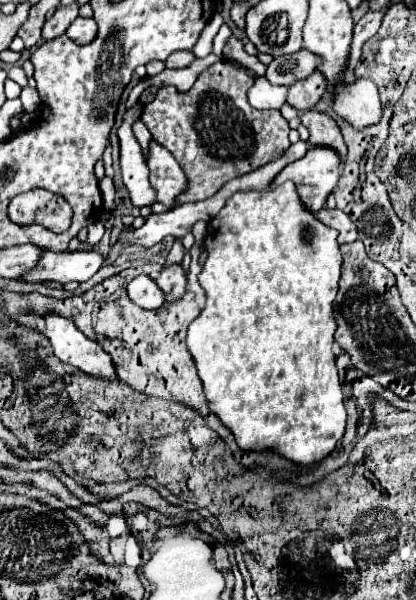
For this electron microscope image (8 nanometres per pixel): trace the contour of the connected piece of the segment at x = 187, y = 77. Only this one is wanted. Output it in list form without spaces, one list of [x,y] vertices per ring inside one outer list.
[[[211,54],[211,56],[207,56],[207,58],[203,58],[203,60],[193,60],[189,66],[185,66],[185,68],[179,68],[179,70],[163,70],[161,74],[157,74],[157,76],[149,76],[149,78],[145,78],[145,80],[141,80],[135,88],[133,88],[133,92],[129,94],[126,101],[126,111],[131,108],[131,104],[135,104],[137,100],[139,100],[139,96],[147,90],[147,88],[151,88],[151,86],[157,86],[157,88],[163,88],[163,86],[175,86],[179,92],[187,92],[187,90],[191,90],[191,86],[195,84],[195,80],[199,78],[199,74],[203,72],[203,70],[207,70],[211,64],[215,64],[219,58],[215,56],[215,54]]]

